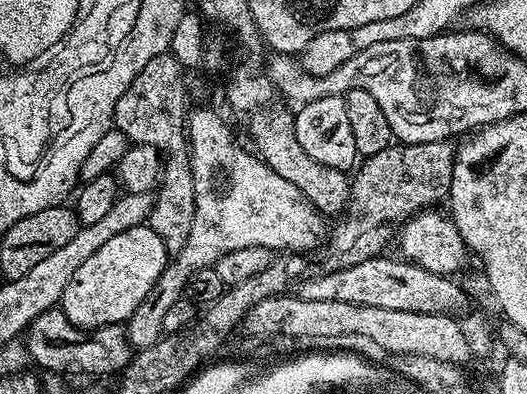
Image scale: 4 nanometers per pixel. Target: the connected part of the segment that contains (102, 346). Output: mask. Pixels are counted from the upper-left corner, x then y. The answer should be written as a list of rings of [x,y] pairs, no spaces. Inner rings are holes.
[[[52,309],[38,315],[25,332],[25,346],[30,362],[44,367],[47,371],[68,371],[71,375],[112,375],[118,376],[129,365],[133,348],[124,324],[110,323],[94,328],[84,339],[75,339],[72,343],[59,343],[59,323],[61,315]]]

